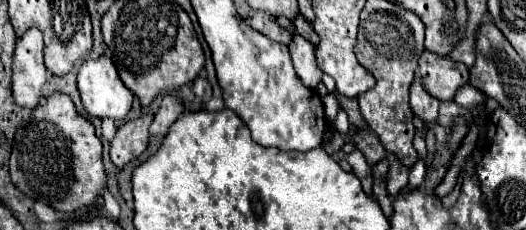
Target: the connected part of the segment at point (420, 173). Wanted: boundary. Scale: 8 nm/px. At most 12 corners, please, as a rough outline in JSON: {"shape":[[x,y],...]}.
{"shape":[[418,157],[410,171],[408,189],[416,189],[424,181],[424,159]]}

